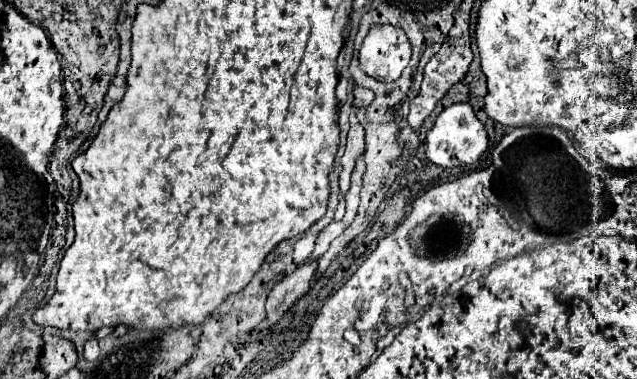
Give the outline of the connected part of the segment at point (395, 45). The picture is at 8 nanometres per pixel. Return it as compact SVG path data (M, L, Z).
M374 25L360 49L360 67L378 81L396 81L412 55L404 31L392 25Z

